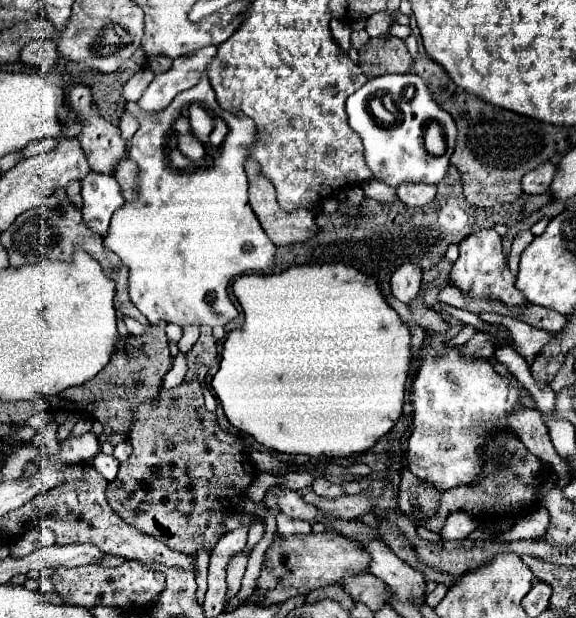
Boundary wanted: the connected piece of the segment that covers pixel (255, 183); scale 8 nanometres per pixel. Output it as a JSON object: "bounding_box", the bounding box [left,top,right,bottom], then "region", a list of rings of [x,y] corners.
{"bounding_box":[244,157,318,245],"region":[[[252,157],[246,159],[244,169],[246,169],[246,175],[248,175],[248,183],[250,183],[250,189],[248,189],[248,193],[250,193],[250,205],[252,205],[254,213],[256,213],[256,217],[258,217],[258,221],[262,223],[262,229],[274,241],[274,245],[300,243],[300,241],[306,241],[306,239],[310,239],[310,237],[314,237],[318,233],[318,227],[314,223],[314,215],[310,211],[298,209],[294,213],[286,213],[286,211],[280,209],[280,205],[276,201],[276,189],[274,189],[274,185],[260,173],[262,169],[260,169],[260,165]]]}

